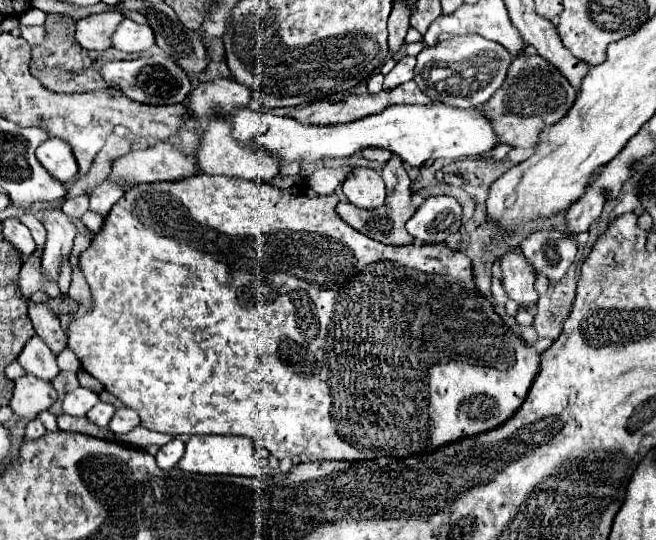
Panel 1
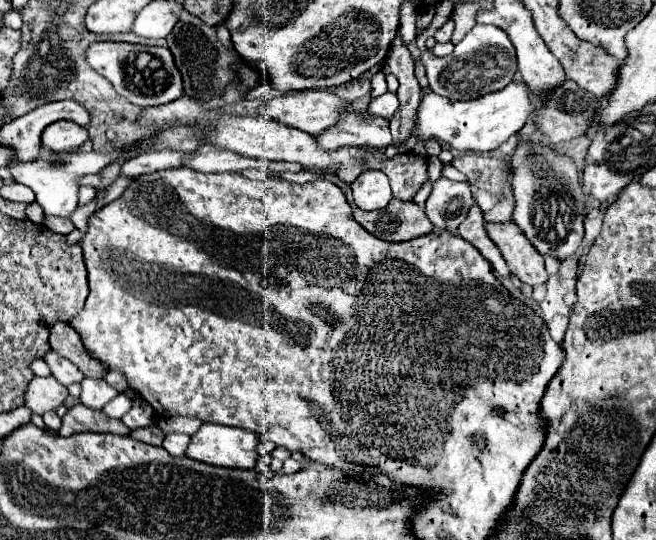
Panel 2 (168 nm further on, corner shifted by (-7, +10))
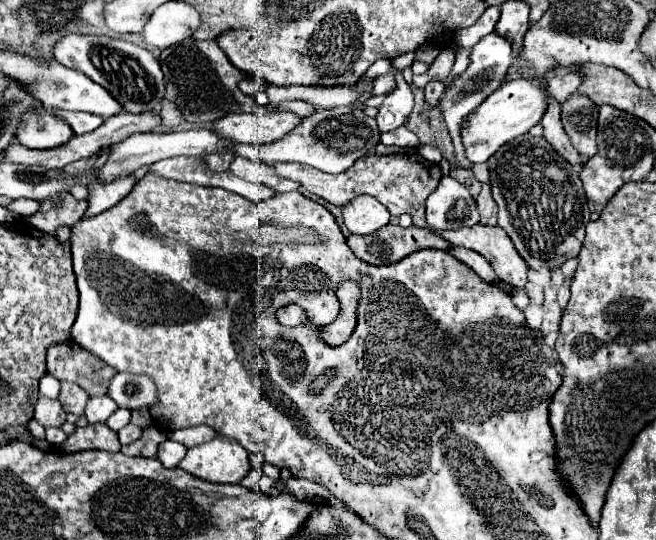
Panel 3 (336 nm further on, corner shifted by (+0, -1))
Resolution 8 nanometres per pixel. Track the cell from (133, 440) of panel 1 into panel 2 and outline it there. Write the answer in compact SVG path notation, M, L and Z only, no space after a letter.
M180 416L180 418L166 418L166 420L158 422L158 426L164 430L164 434L184 432L184 434L192 436L192 434L198 432L198 428L202 426L202 420L192 418L192 416Z

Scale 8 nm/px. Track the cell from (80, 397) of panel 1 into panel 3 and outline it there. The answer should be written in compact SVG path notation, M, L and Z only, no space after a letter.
M101 395L101 397L89 397L87 405L85 405L85 417L89 423L99 423L99 421L107 421L109 415L117 409L117 403L109 397L109 395Z

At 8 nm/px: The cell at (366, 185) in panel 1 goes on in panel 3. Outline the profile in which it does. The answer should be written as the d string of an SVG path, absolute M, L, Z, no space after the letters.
M357 195L343 207L345 225L351 233L369 235L391 221L389 211L371 195Z

